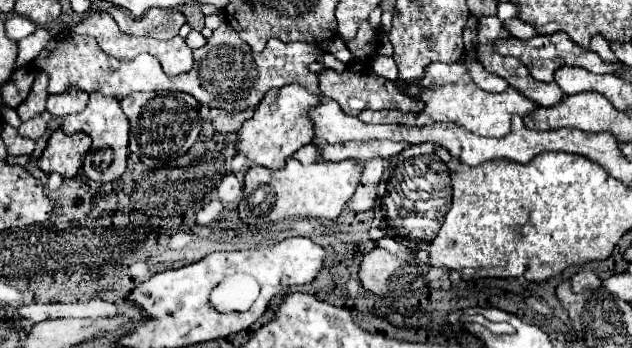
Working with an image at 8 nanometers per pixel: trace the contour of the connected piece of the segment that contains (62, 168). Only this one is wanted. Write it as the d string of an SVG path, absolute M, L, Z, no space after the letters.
M56 129L48 145L38 159L38 167L44 173L60 173L62 177L74 177L78 175L78 169L84 163L86 151L90 149L90 139L86 133L74 133L66 135L62 129Z

